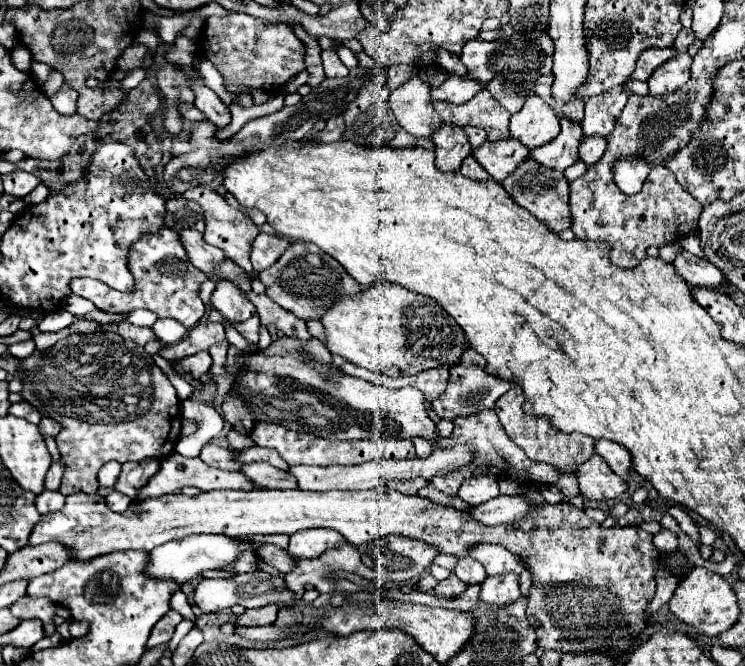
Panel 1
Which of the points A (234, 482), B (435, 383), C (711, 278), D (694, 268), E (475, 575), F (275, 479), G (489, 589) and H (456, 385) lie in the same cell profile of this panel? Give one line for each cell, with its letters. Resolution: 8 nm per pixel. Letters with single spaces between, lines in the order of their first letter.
A
B
C D
E
F
G
H

